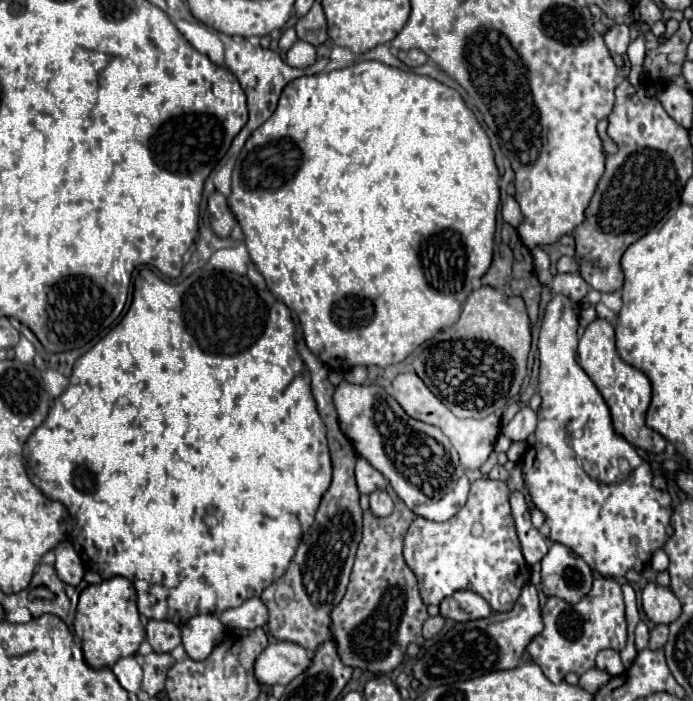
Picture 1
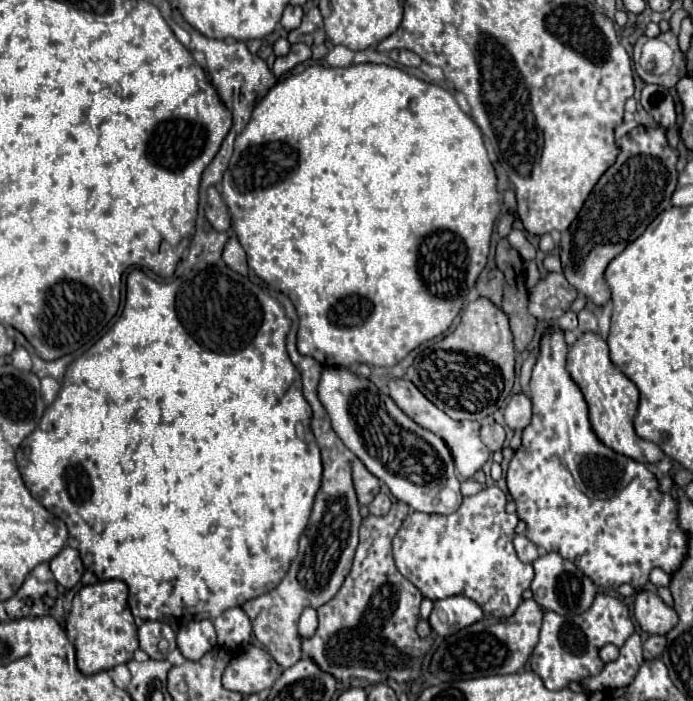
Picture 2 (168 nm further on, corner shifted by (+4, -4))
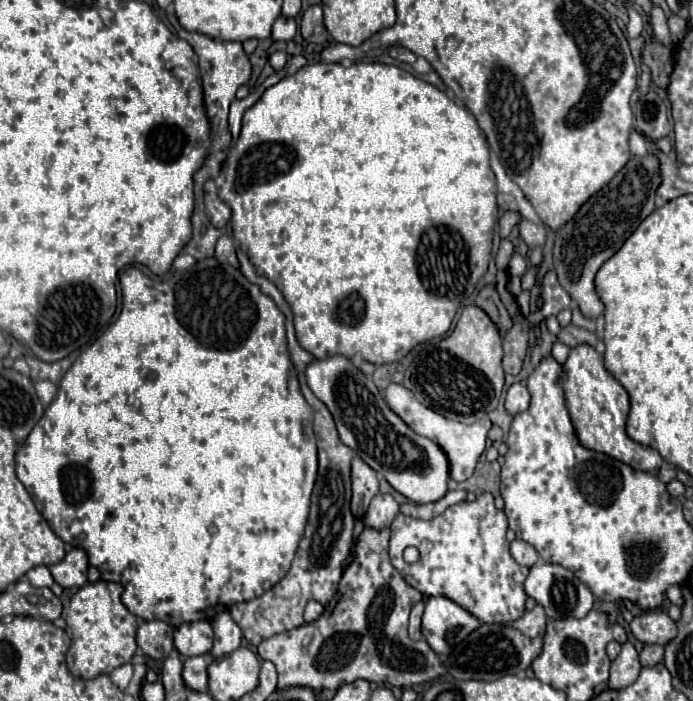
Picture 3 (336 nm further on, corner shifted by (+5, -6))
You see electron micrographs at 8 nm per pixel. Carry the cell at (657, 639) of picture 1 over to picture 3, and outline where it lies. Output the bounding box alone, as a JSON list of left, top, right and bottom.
[639,644,663,666]

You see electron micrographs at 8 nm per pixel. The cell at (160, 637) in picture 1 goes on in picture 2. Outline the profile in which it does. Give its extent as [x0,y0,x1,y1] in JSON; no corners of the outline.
[138,622,176,660]

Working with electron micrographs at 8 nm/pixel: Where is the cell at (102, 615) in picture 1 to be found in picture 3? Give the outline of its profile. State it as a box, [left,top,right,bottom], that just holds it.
[65,582,137,678]

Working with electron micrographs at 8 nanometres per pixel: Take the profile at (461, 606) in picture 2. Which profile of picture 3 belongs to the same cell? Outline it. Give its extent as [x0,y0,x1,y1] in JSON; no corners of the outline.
[421,596,479,654]

